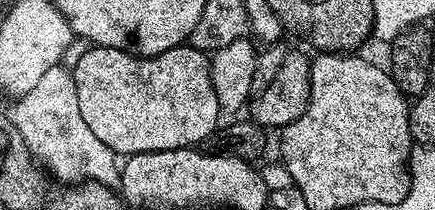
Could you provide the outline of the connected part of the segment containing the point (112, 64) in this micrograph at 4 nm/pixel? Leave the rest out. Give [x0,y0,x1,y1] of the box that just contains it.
[72,44,221,156]

